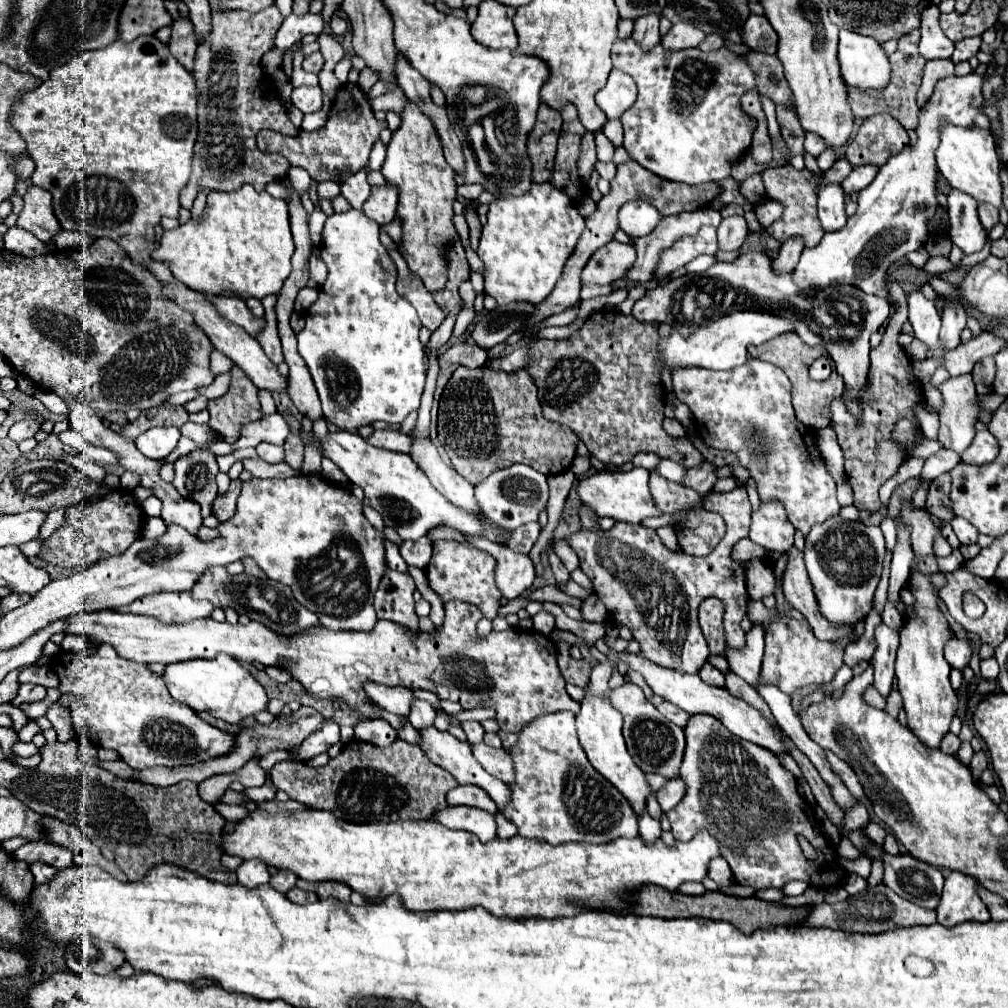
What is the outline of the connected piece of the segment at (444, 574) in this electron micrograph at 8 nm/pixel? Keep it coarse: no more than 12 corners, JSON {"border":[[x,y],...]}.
{"border":[[433,542],[425,570],[443,602],[465,600],[493,620],[495,558],[471,544]]}

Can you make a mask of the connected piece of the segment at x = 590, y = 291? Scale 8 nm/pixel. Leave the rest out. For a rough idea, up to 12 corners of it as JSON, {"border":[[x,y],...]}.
{"border":[[611,285],[581,287],[581,300],[609,295]]}

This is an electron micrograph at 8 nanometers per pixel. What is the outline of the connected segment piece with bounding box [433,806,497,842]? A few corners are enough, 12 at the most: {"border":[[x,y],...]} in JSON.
{"border":[[449,806],[437,818],[447,828],[473,832],[481,842],[497,836],[495,814]]}

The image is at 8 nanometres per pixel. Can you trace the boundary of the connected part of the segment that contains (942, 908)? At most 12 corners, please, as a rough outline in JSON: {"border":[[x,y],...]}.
{"border":[[951,872],[937,906],[947,928],[987,922],[977,878]]}

